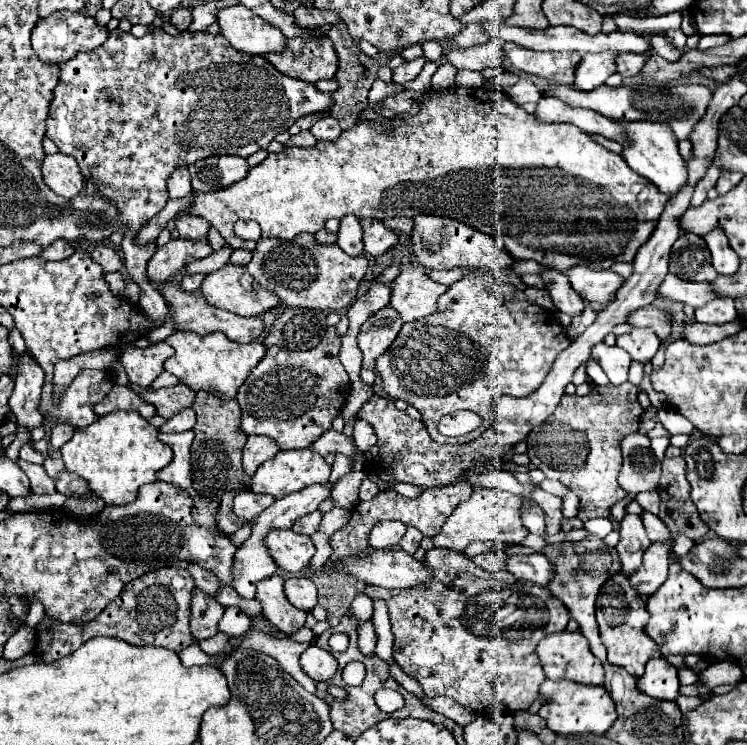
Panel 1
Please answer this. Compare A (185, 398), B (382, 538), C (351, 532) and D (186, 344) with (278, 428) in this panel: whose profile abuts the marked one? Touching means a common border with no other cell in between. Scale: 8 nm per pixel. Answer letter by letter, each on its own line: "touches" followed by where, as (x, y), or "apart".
A: apart
B: apart
C: apart
D: touches (250, 371)

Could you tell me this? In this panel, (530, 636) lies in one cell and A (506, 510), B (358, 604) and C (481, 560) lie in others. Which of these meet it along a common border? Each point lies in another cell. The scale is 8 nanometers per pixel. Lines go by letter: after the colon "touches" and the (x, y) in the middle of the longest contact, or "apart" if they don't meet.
A: touches (448, 550)
B: touches (368, 595)
C: touches (475, 564)

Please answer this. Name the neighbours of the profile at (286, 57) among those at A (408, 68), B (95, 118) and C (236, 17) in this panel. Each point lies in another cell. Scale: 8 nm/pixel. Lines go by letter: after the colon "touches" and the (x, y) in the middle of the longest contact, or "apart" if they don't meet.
A: apart
B: touches (285, 74)
C: touches (279, 50)

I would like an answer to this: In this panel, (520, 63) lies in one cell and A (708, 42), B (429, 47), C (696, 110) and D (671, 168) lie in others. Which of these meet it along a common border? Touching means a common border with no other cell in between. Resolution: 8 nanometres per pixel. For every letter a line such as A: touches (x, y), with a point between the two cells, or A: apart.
A: apart
B: apart
C: touches (561, 85)
D: apart

